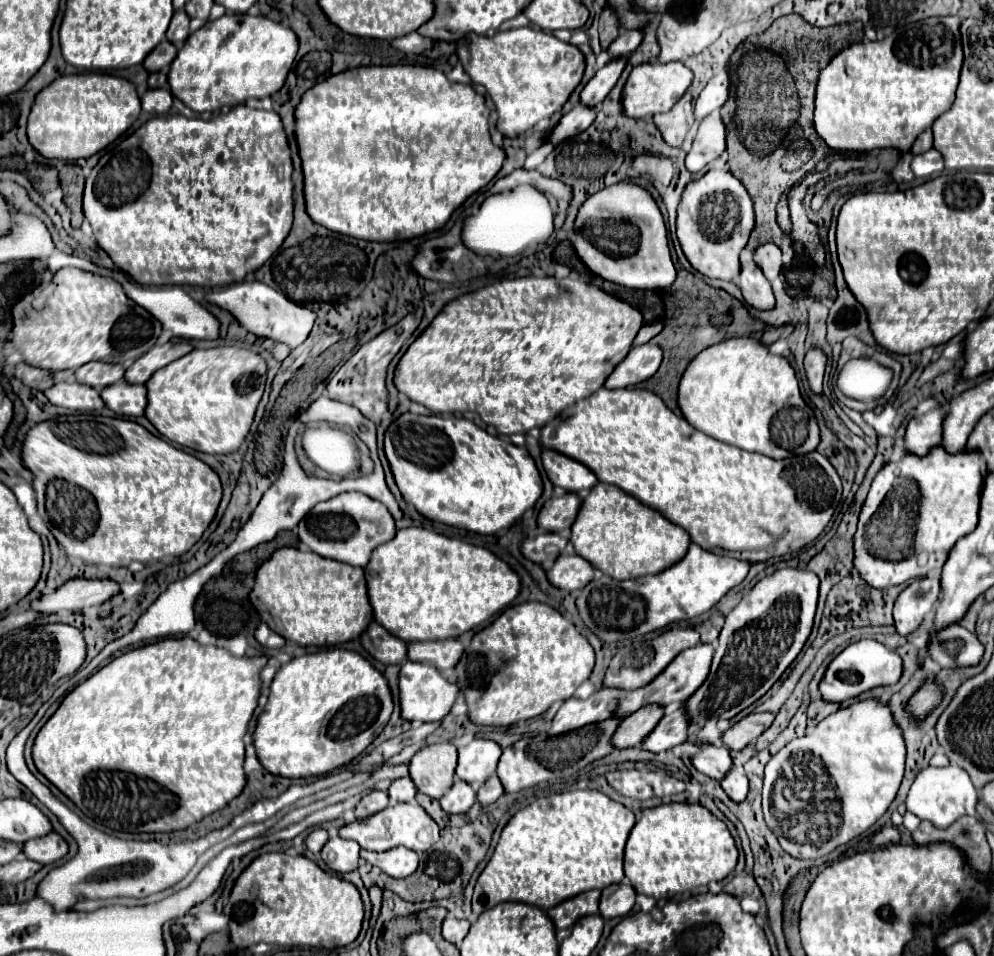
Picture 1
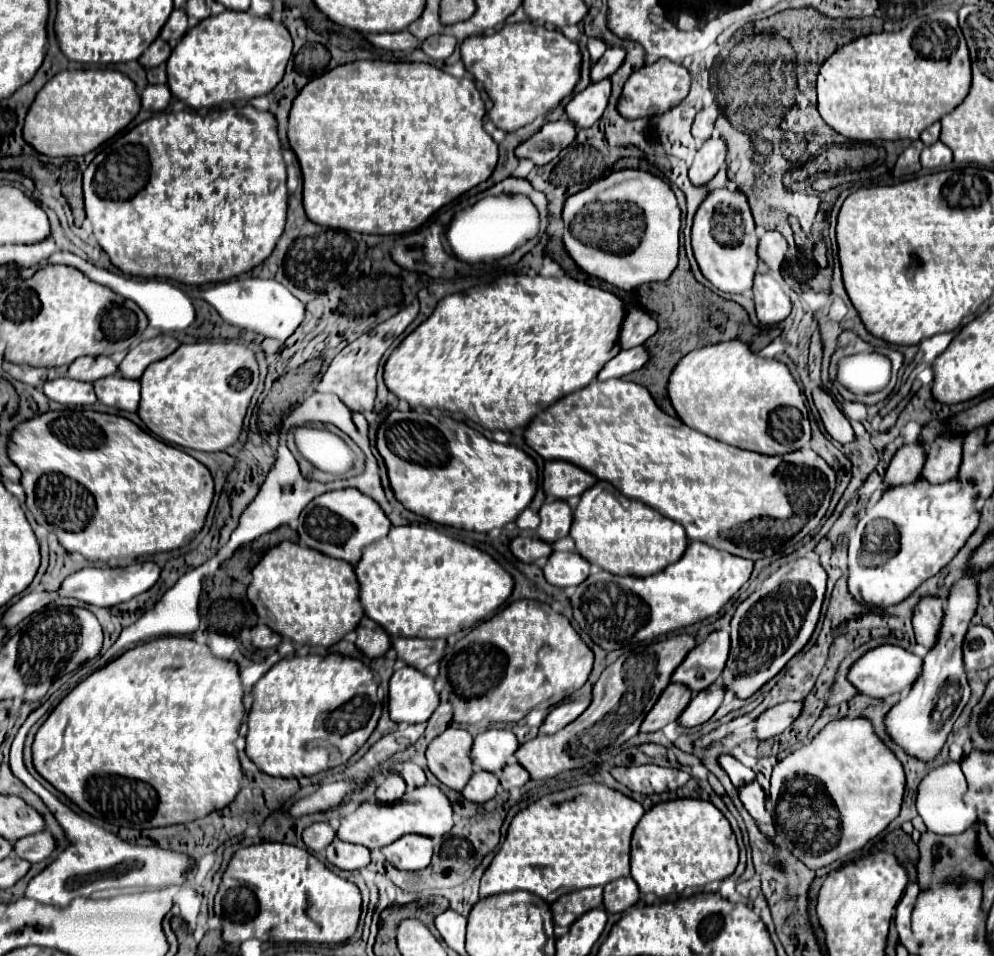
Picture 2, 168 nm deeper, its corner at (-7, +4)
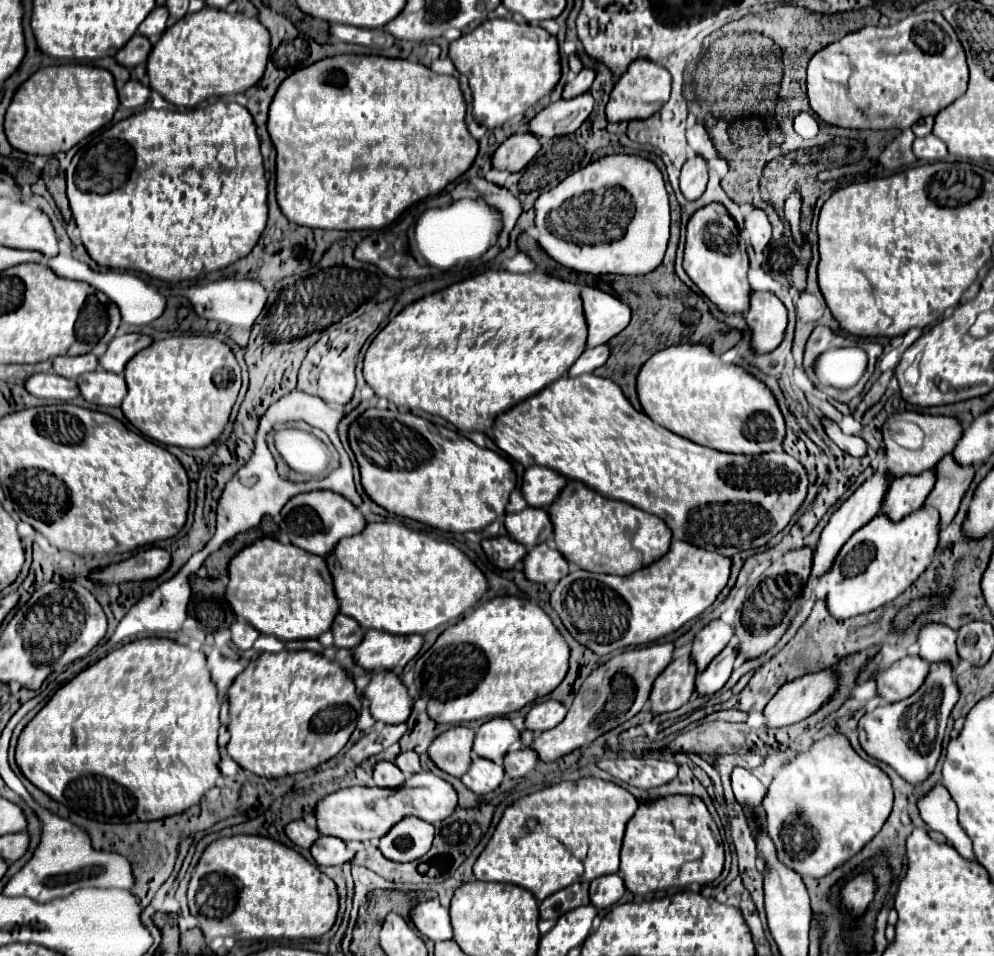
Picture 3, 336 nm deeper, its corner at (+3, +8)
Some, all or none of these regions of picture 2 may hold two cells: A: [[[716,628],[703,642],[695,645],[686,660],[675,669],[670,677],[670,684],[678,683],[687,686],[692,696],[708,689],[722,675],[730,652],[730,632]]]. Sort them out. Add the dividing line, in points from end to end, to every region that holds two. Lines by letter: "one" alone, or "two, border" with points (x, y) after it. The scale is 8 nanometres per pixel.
A: one

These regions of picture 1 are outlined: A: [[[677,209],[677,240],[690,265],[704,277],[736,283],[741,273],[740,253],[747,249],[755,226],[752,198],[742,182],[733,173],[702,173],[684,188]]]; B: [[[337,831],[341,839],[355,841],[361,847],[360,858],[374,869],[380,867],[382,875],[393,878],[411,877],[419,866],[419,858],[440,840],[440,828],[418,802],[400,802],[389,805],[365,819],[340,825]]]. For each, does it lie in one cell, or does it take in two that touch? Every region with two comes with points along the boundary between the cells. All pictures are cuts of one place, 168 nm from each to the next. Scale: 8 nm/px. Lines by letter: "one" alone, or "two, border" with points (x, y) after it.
A: one
B: two, border (361, 850), (382, 851), (396, 845), (401, 845), (411, 848), (420, 854)

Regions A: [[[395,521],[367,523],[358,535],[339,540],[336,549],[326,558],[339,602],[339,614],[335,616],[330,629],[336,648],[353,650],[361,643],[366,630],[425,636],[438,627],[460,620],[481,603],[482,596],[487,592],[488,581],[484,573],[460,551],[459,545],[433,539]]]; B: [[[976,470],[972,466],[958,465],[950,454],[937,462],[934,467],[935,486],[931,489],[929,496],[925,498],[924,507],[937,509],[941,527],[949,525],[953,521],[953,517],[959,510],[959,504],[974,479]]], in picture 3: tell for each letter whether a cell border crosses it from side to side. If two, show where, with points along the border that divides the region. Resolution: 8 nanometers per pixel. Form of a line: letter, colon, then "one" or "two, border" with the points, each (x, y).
A: two, border (339, 612), (350, 616), (364, 631)
B: one

